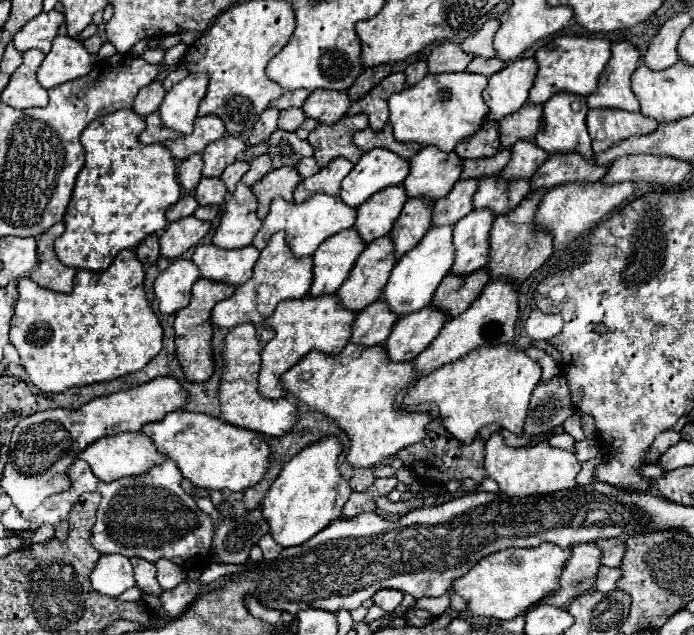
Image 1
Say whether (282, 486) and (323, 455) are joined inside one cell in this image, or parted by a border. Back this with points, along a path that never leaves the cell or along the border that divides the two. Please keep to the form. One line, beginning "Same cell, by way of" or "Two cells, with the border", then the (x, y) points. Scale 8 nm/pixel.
Same cell, by way of (286, 488), (291, 475)

